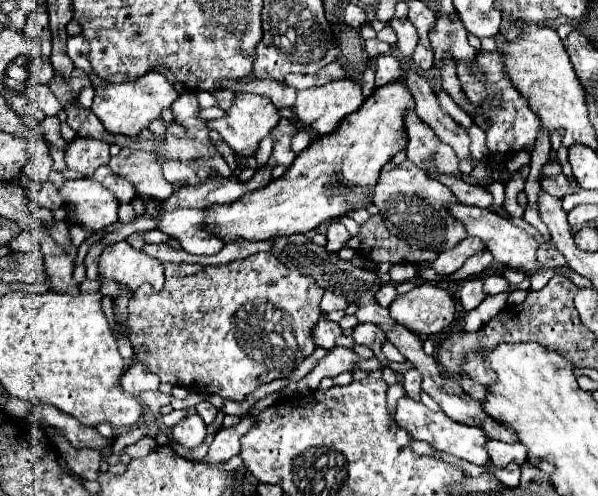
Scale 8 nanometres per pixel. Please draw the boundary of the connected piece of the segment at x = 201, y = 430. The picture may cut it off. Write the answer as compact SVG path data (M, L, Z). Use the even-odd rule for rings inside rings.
M191 412L179 424L175 424L171 430L173 442L177 442L189 450L197 448L205 440L205 434L207 434L207 426L205 426L205 422L201 422L201 418L195 412Z

